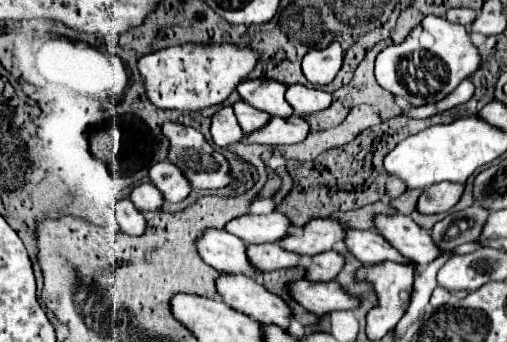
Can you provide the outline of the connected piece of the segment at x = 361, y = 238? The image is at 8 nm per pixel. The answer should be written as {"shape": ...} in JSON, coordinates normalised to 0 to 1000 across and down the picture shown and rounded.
{"shape":[[[686,670],[679,711],[686,734],[694,734],[718,775],[746,775],[753,763],[785,763],[801,775],[801,763],[809,763],[793,740],[785,740],[769,711],[761,711],[757,693],[742,675]]]}

